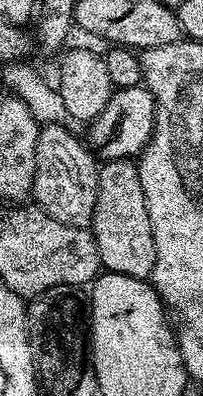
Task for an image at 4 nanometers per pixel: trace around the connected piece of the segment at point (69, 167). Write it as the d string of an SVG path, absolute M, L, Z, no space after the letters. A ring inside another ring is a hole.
M41 125L40 135L36 141L36 175L34 176L31 197L34 199L35 205L50 216L54 216L54 220L62 220L62 224L70 224L74 228L88 228L92 225L94 204L98 200L100 171L93 151L81 139L80 143L68 129L67 125Z

